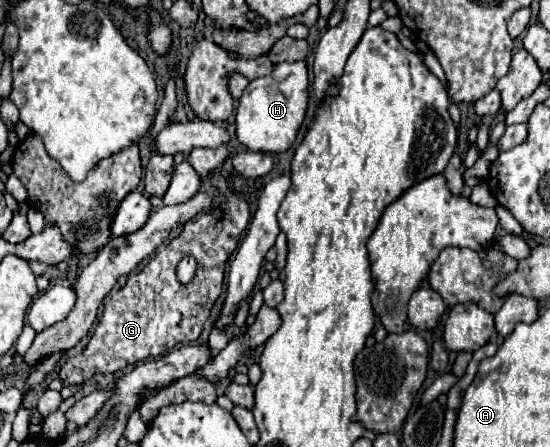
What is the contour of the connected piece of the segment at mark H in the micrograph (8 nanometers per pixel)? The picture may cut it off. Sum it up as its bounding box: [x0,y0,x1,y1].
[236,60,308,152]

